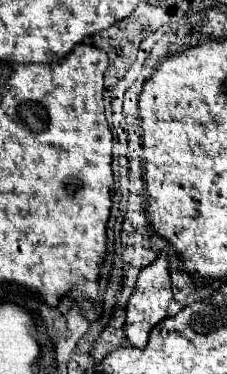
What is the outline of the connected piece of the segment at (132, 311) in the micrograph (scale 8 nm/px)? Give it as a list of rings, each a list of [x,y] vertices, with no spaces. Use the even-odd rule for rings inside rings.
[[[160,255],[152,265],[144,267],[138,275],[136,287],[132,291],[132,297],[126,307],[126,323],[124,323],[124,333],[126,339],[132,347],[146,347],[148,343],[148,333],[154,325],[158,325],[162,319],[166,319],[166,309],[168,303],[172,301],[172,289],[170,289],[170,273],[168,273],[168,259],[166,255]]]

